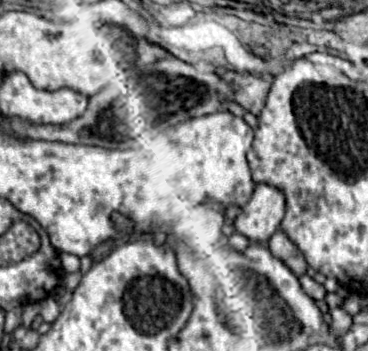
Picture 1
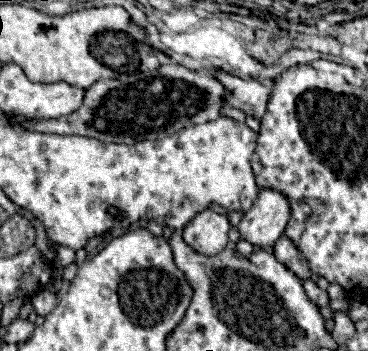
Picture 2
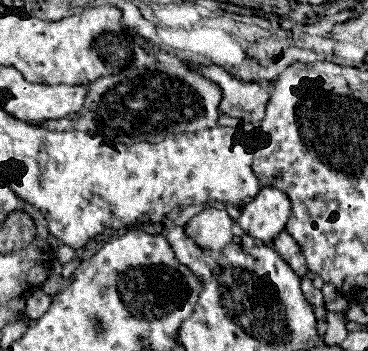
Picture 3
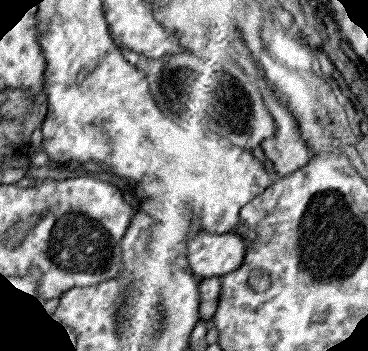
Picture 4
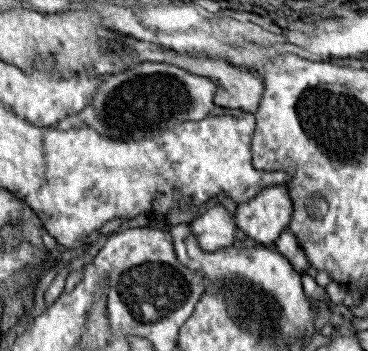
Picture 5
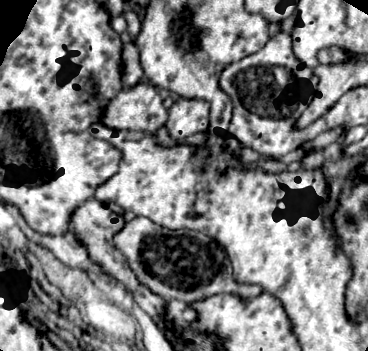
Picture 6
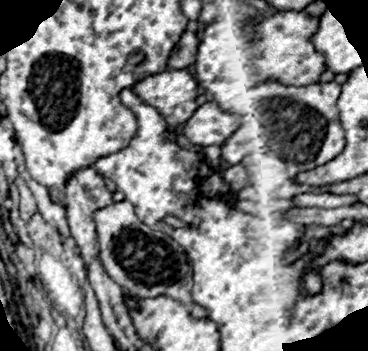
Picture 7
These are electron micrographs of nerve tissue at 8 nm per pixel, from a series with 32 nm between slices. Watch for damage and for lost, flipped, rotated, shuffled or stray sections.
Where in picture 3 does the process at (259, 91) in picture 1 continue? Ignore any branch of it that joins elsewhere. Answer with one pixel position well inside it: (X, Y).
(249, 102)

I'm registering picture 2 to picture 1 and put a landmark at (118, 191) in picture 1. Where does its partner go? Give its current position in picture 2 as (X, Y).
(114, 184)

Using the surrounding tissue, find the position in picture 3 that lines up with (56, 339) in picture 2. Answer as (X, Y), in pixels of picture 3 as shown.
(51, 341)

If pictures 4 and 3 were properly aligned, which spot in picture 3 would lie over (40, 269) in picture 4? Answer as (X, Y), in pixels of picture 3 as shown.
(143, 331)

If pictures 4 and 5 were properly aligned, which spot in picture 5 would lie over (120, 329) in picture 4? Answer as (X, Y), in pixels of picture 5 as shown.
(241, 326)

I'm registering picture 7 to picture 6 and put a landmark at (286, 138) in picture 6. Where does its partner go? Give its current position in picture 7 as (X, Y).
(288, 184)

